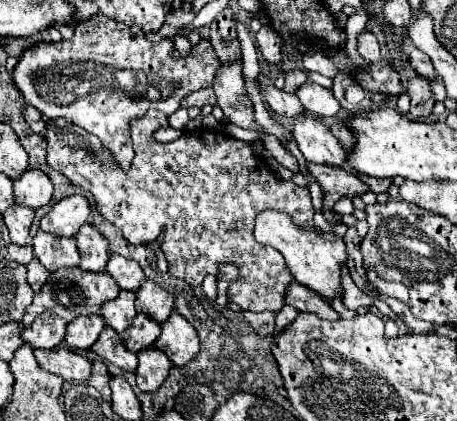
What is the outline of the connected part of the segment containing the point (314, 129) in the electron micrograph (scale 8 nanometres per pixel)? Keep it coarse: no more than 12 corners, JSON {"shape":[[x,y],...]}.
{"shape":[[310,113],[294,121],[294,139],[310,163],[346,165],[330,127]]}

